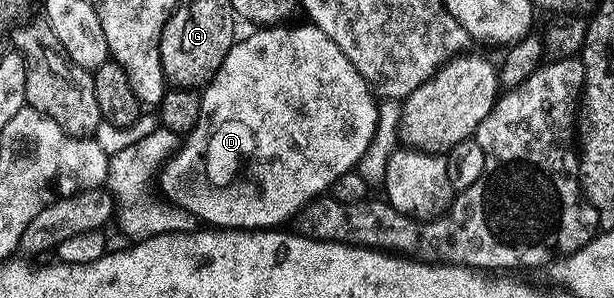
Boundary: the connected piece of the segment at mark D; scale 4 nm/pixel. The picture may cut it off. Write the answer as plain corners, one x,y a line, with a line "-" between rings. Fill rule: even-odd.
289,24
287,27
260,27
252,31
256,33
250,34
249,37
244,37
241,41
239,38
228,49
226,59
222,59
222,63
211,81
203,86
200,93
200,114
196,119
196,124
188,130
183,138
184,146
182,146
182,141
179,148
175,150
174,156
167,162
170,172
176,173
179,169
184,172
184,185
170,190
168,193
170,200
168,201
173,206
183,209
189,216
195,217
197,222
218,229
275,230
277,227
283,226
280,225
283,221
290,220
292,216
295,218
311,201
327,194
331,190
328,188
341,180
340,169
344,169
344,157
348,157
348,165
351,170
355,170
363,162
363,153
370,147
378,123
377,98
368,82
362,79
362,75
350,63
350,59
346,59
346,55
342,55
342,51
338,51
334,39
325,35
317,25
303,24
-
352,105
360,105
360,137
348,137
348,109
352,109

